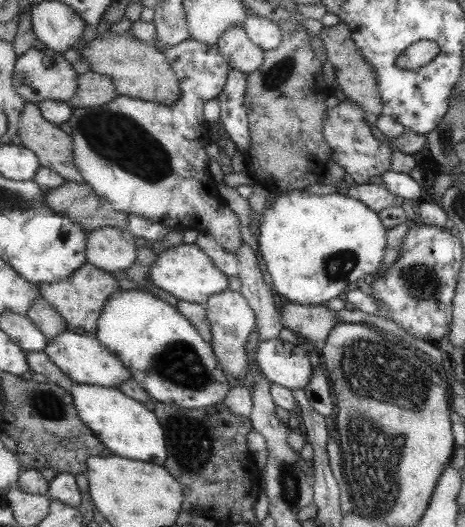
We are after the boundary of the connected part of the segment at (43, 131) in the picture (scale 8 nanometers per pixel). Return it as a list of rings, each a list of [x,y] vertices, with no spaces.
[[[28,102],[21,113],[19,121],[20,131],[17,135],[23,146],[35,151],[40,159],[40,166],[48,167],[62,175],[66,180],[83,184],[84,176],[80,174],[80,169],[76,168],[76,147],[72,135],[66,135],[56,124],[50,123],[44,116],[39,106]]]

